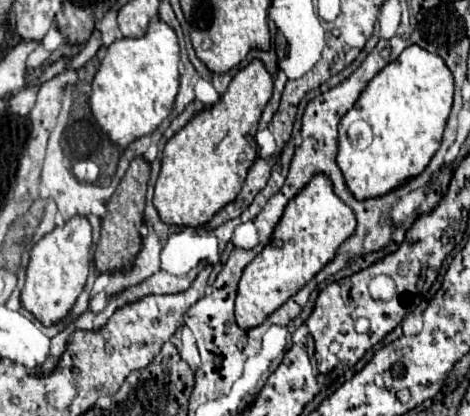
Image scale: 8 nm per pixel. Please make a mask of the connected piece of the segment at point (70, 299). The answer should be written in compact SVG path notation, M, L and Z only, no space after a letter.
M73 217L65 227L55 227L31 249L31 259L27 267L27 281L21 291L21 305L35 315L45 327L63 321L73 309L79 293L85 287L87 273L91 267L91 225L85 217Z

